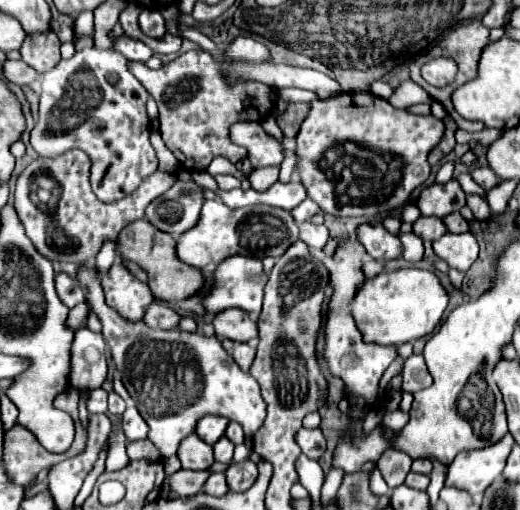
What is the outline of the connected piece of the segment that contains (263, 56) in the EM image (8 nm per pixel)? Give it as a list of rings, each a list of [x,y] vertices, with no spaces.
[[[237,38],[233,44],[229,44],[227,54],[243,62],[271,62],[269,50],[253,38]]]

